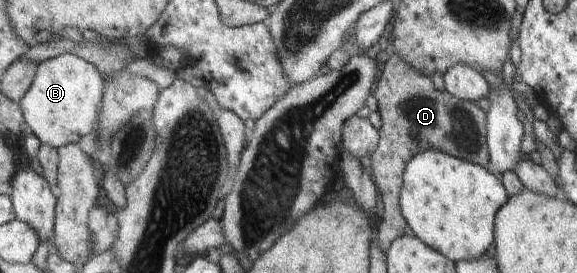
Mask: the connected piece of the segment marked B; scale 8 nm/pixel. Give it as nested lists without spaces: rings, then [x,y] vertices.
[[[66,53],[42,62],[33,87],[25,99],[20,101],[27,130],[37,134],[42,143],[51,144],[57,149],[79,143],[85,135],[91,135],[91,131],[97,133],[100,129],[105,85],[101,70],[77,54]]]

